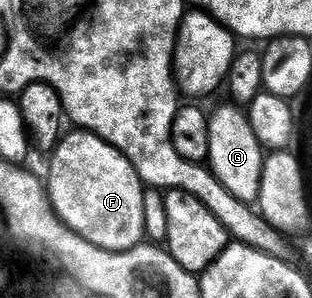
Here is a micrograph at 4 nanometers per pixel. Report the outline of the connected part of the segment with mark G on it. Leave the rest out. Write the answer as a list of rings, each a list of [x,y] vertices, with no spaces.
[[[238,104],[223,105],[220,109],[211,109],[209,113],[209,155],[207,161],[212,173],[217,179],[221,179],[224,187],[239,201],[255,203],[259,200],[261,191],[261,179],[263,178],[263,162],[265,160],[265,150],[263,144],[259,142],[259,136],[255,134],[255,127],[251,123],[250,116],[243,113]]]

